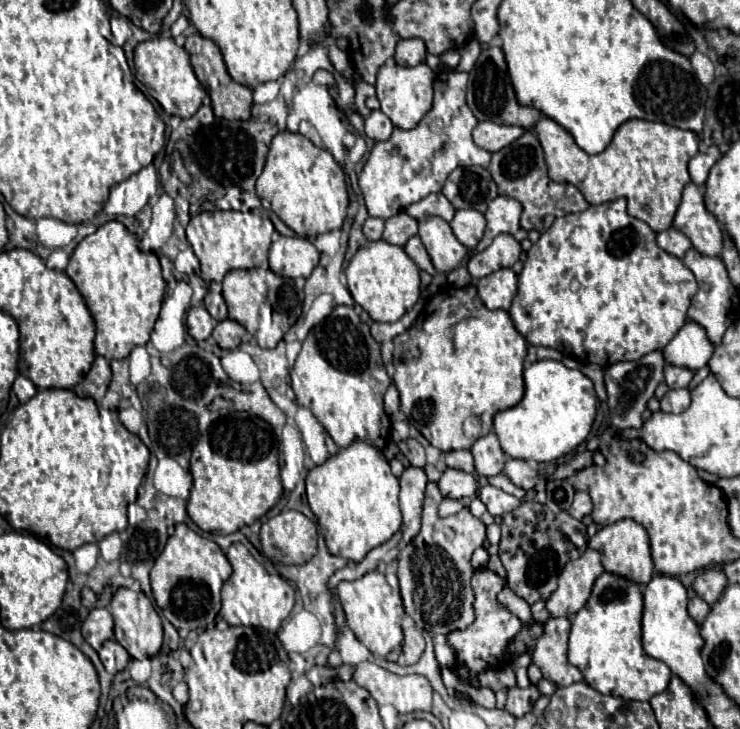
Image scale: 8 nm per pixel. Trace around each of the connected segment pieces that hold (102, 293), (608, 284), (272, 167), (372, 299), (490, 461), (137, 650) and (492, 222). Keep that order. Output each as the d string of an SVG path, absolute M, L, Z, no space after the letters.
M111 220L103 226L99 226L93 234L85 236L75 252L71 254L69 266L67 266L67 276L73 280L77 286L79 294L83 296L95 324L97 324L97 336L95 336L95 352L107 360L113 358L127 358L129 352L135 346L147 344L149 334L153 330L153 324L159 316L159 308L163 304L165 296L165 280L161 276L161 264L155 254L145 254L139 244L135 234L131 234L119 220Z
M619 198L619 200L613 200L613 202L599 204L599 206L589 206L587 210L577 212L577 214L567 214L563 218L557 218L551 224L551 228L541 234L541 238L527 252L523 272L519 274L519 290L517 290L517 296L515 296L515 300L509 308L509 314L515 322L517 330L525 336L525 340L529 344L559 350L563 356L575 358L577 362L583 362L583 364L591 362L591 364L599 364L603 368L609 368L611 364L617 364L617 362L623 362L623 360L639 360L647 352L665 348L669 344L669 340L685 324L687 308L689 308L691 298L695 296L695 292L697 292L697 284L695 284L695 276L691 276L691 270L677 256L671 256L669 252L659 248L657 242L655 242L655 232L643 220L631 218L627 214L627 202L623 198Z
M279 132L273 136L267 164L257 178L257 194L261 205L272 210L299 236L311 238L337 230L343 226L349 205L348 187L344 169L335 162L331 152L317 148L311 140L293 132Z
M385 240L361 246L357 254L351 258L345 274L347 274L347 288L353 300L377 322L397 322L419 300L421 286L417 264L405 254L401 246L393 246Z
M489 432L487 436L481 436L473 448L471 448L473 460L475 460L475 472L479 476L495 476L499 472L503 472L505 466L505 452L499 446L499 440L495 436L495 432Z
M119 588L112 596L109 610L113 614L114 636L132 658L138 660L151 658L161 650L161 644L163 644L161 618L155 612L152 601L142 591L136 592L131 588Z
M497 196L497 198L489 204L489 208L487 208L487 212L485 212L485 218L487 218L485 236L483 236L483 240L473 248L473 252L481 252L483 248L487 248L497 234L503 234L503 232L515 234L515 232L519 230L521 210L523 210L523 204L519 204L519 200L509 198L509 196Z

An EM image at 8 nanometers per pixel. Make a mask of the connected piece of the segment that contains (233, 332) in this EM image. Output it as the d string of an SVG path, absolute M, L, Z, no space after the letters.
M223 320L213 330L213 340L223 350L235 350L245 340L245 336L247 336L247 330L233 320Z

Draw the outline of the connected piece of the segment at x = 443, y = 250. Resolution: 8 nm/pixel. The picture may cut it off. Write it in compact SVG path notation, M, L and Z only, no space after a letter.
M439 216L419 220L419 238L439 272L451 272L467 256L467 248L455 238L451 226Z

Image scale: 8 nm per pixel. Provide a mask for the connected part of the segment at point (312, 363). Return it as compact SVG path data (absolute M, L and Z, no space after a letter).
M335 306L335 310L309 332L291 370L291 386L297 394L297 404L315 414L339 448L349 446L357 438L373 444L379 450L387 446L391 420L383 408L383 394L391 382L393 380L387 376L387 370L381 362L381 344L371 336L369 324L361 322L353 306Z

